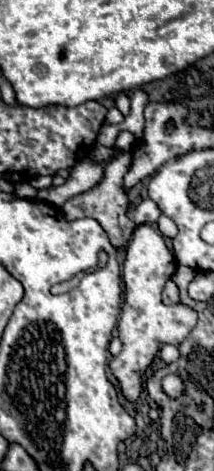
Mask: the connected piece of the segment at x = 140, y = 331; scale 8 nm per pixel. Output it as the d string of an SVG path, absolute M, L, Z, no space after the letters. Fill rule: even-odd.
M148 224L138 226L132 234L132 242L128 244L126 262L122 268L122 280L126 286L124 306L118 320L118 338L122 340L122 352L114 356L110 362L110 370L118 380L122 396L128 402L136 402L140 398L142 374L152 364L160 346L180 344L196 326L198 314L190 306L182 302L166 306L160 298L164 282L174 274L174 270L176 270L176 260L166 248L164 236Z

